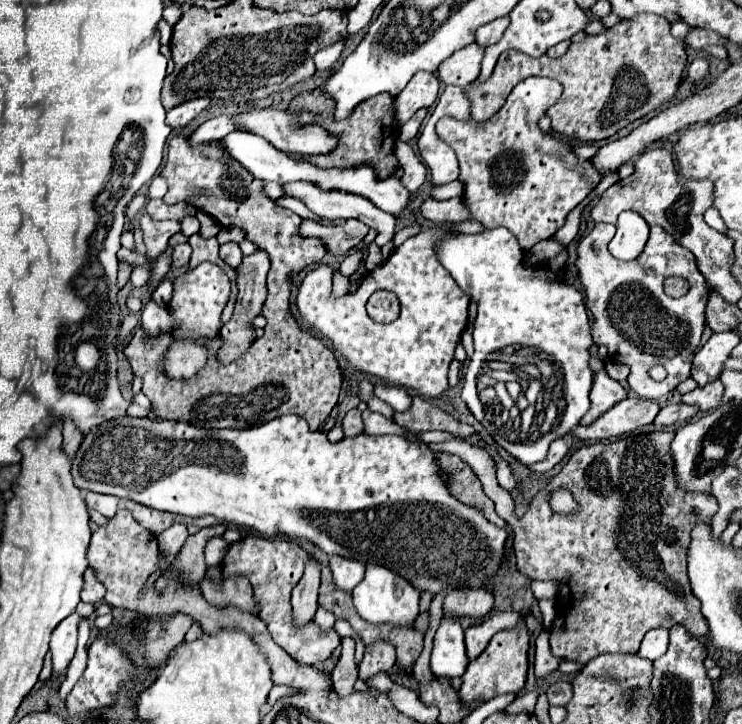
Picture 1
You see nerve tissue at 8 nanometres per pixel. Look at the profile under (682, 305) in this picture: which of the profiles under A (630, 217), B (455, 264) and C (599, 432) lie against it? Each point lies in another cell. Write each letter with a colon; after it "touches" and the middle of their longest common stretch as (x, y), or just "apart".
A: touches (633, 258)
B: touches (585, 301)
C: touches (645, 398)

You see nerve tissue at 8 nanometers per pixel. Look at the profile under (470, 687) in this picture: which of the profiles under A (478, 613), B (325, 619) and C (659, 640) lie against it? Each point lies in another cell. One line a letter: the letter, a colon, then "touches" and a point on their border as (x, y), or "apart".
A: apart
B: apart
C: apart

